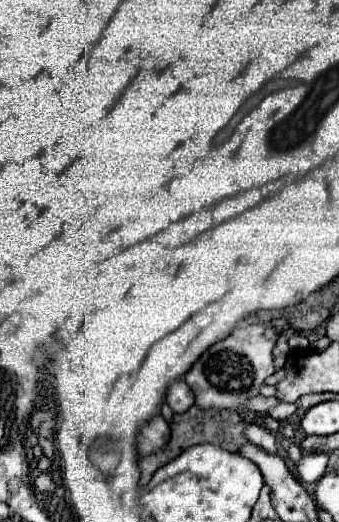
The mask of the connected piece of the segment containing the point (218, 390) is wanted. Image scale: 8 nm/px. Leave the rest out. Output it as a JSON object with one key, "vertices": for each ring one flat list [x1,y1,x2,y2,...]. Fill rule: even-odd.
{"vertices":[[245,324,235,328,229,340,213,344,187,372,185,382,195,394,195,404,203,410,247,410,247,402,259,396,265,378,275,372,273,348,277,344,277,330,269,324]]}

